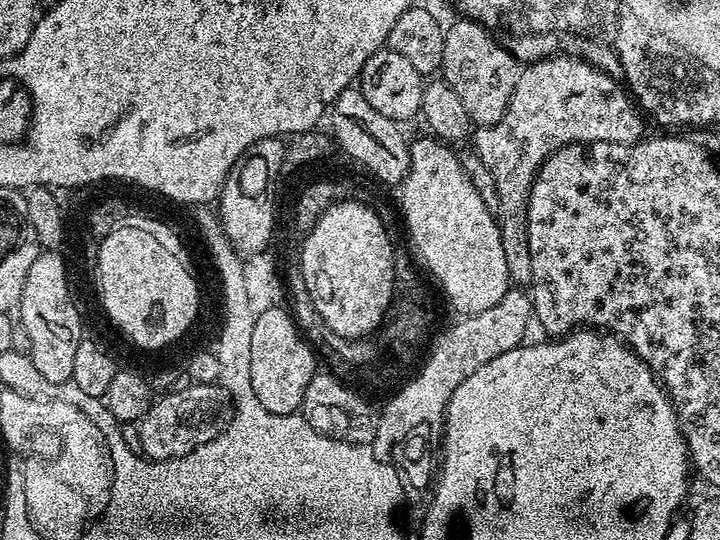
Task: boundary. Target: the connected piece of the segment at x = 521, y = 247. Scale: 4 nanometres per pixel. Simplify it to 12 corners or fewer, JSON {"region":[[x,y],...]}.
{"region":[[559,55],[520,73],[474,132],[498,185],[502,252],[530,269],[530,194],[568,144],[638,144],[617,81]]}

